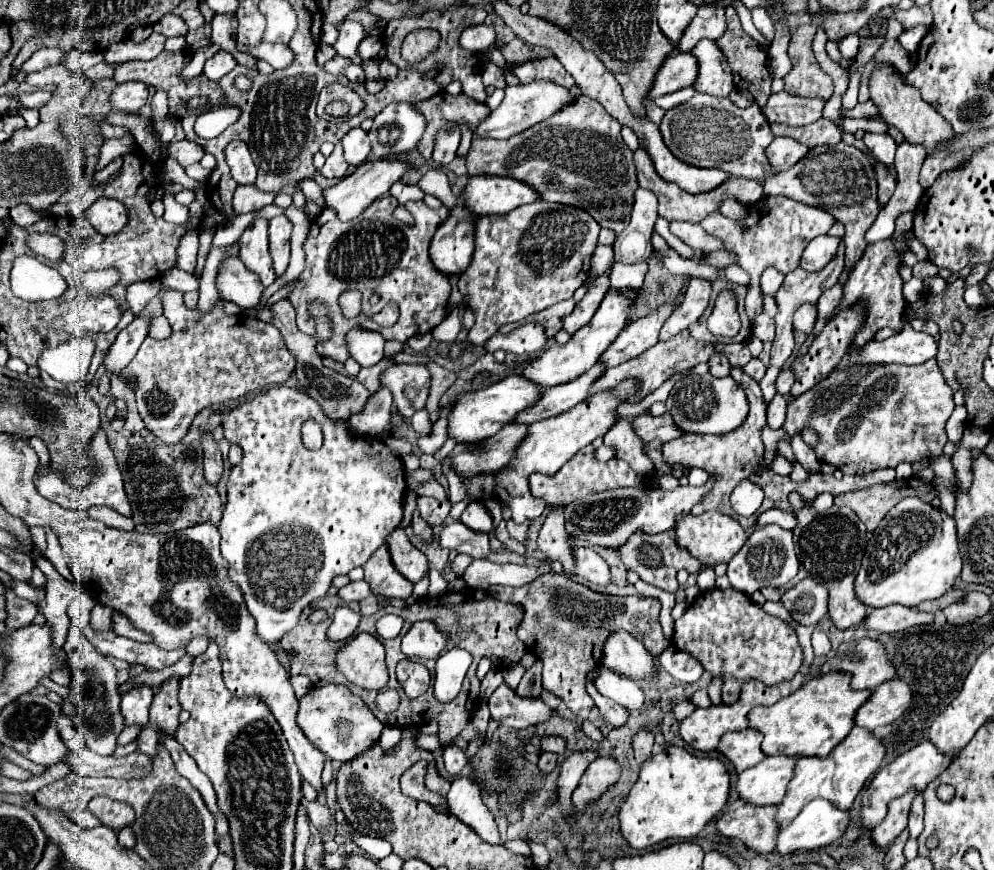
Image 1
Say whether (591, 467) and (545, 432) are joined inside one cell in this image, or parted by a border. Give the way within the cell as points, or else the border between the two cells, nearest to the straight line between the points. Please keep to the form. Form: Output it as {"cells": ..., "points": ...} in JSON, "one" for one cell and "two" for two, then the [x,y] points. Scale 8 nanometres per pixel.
{"cells":"two","points":[[548,504],[542,498],[536,497],[532,493],[529,478],[534,473],[546,474],[546,477],[554,477],[581,448],[592,444]]}

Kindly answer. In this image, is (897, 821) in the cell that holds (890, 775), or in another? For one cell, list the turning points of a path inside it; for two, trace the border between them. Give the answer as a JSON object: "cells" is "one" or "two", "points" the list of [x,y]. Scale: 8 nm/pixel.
{"cells":"two","points":[[870,830],[878,826],[885,819],[889,802],[892,802],[895,798],[901,798],[901,796],[904,796],[911,790],[916,790],[918,793]]}

